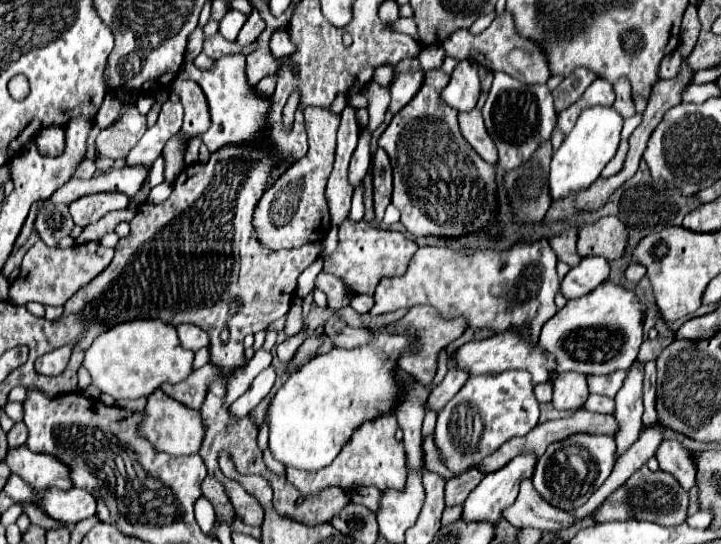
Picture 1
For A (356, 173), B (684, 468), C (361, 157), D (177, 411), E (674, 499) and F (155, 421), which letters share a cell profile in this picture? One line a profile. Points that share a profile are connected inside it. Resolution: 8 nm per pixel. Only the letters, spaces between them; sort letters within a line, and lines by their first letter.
A C
B
D F
E

